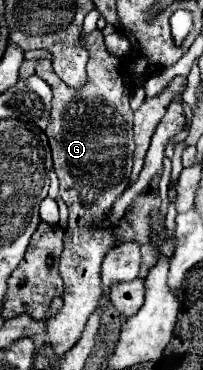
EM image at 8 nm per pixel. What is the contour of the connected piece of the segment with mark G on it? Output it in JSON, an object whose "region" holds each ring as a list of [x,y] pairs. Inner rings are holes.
{"region":[[[94,30],[90,36],[86,36],[86,50],[90,52],[88,62],[88,84],[82,90],[68,88],[54,72],[50,60],[40,60],[36,66],[36,74],[46,80],[54,92],[52,98],[52,120],[48,128],[44,130],[52,148],[52,160],[54,160],[54,172],[60,178],[60,196],[68,204],[70,220],[64,236],[64,250],[60,256],[60,276],[64,280],[64,306],[62,310],[48,318],[46,332],[48,340],[54,344],[56,354],[66,354],[76,340],[80,340],[84,332],[84,324],[88,322],[88,316],[100,306],[100,296],[104,294],[104,288],[100,284],[100,268],[104,262],[104,256],[116,246],[114,228],[102,228],[98,222],[108,218],[108,212],[116,198],[122,196],[122,192],[128,186],[130,170],[132,170],[132,154],[134,154],[134,140],[132,140],[132,110],[128,106],[130,98],[130,80],[122,72],[122,60],[110,54],[104,46],[104,36],[100,30]]]}

